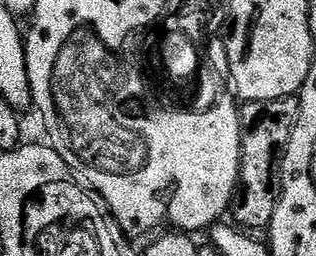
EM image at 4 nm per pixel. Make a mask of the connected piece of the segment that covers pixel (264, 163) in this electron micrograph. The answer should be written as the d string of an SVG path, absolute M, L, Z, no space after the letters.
M300 97L280 98L279 100L259 100L247 102L240 107L241 115L241 180L237 184L237 193L233 195L231 218L242 231L265 232L271 224L271 216L275 216L277 197L281 195L281 161L285 155L287 144L291 140L291 132L299 120Z

